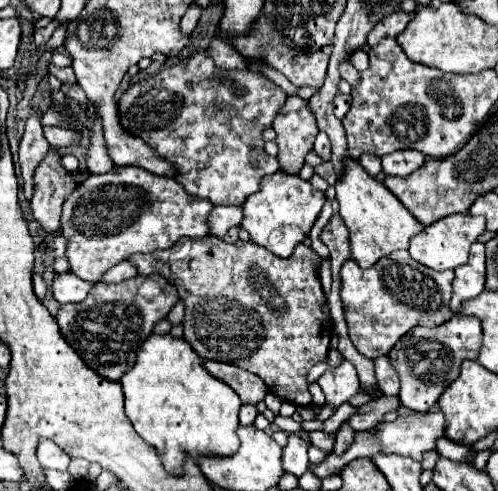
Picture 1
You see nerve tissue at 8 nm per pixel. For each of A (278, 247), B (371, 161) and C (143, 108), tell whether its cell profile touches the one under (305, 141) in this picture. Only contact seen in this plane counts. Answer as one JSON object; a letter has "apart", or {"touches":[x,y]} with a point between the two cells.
{"A":{"touches":[288,173]},"B":"apart","C":{"touches":[279,111]}}

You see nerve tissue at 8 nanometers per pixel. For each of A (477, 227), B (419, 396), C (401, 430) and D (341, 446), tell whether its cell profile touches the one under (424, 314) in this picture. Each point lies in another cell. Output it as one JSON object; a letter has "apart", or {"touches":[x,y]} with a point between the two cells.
{"A":{"touches":[426,265]},"B":{"touches":[416,327]},"C":"apart","D":"apart"}

